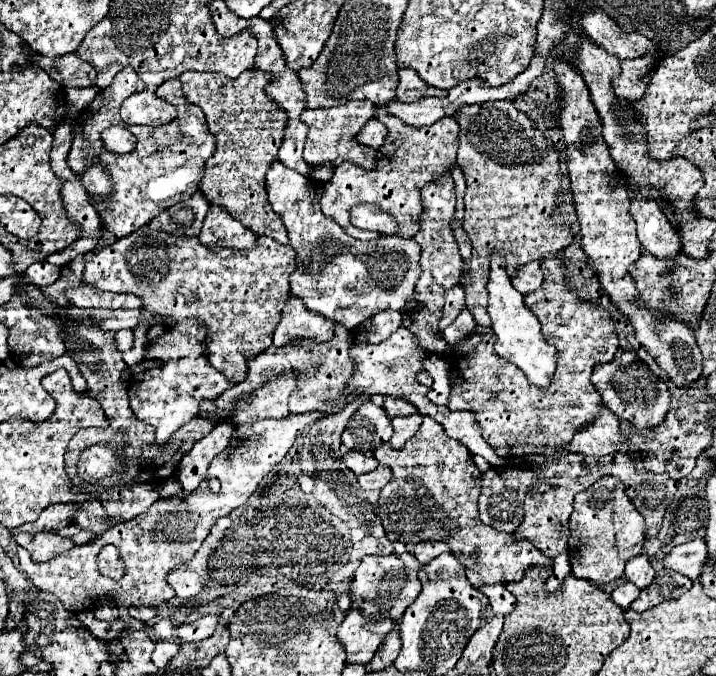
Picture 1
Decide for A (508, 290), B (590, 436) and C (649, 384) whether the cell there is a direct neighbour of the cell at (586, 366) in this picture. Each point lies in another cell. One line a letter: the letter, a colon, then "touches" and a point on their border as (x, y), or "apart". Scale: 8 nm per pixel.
A: touches (545, 341)
B: touches (579, 430)
C: touches (591, 376)

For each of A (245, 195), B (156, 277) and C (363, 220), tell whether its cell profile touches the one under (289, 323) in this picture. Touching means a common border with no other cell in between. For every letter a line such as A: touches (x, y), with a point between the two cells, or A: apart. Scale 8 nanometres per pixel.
A: apart
B: touches (281, 313)
C: apart

